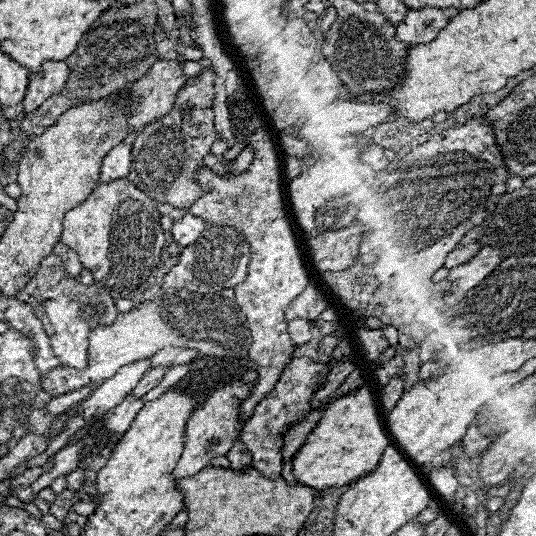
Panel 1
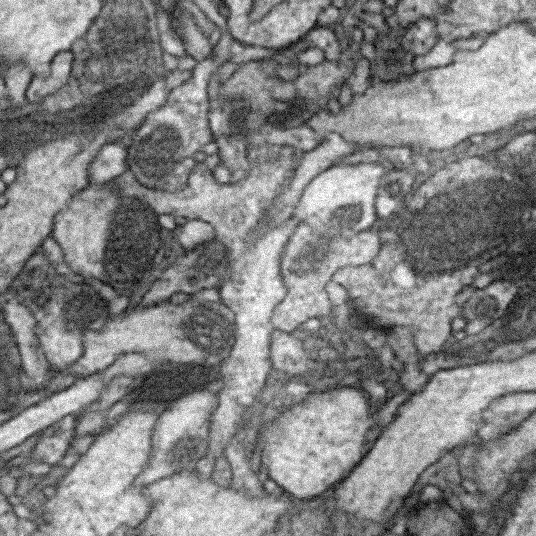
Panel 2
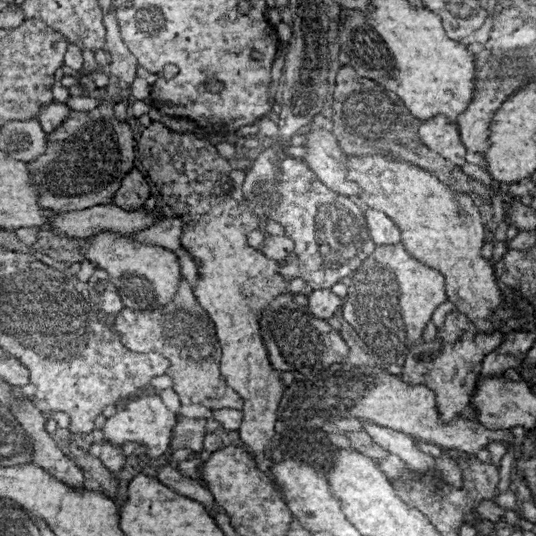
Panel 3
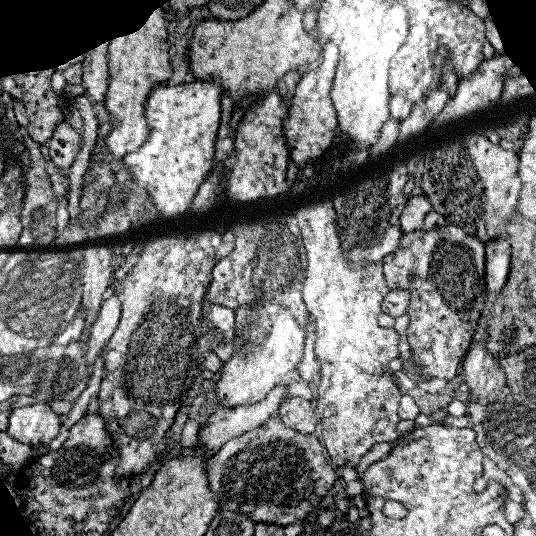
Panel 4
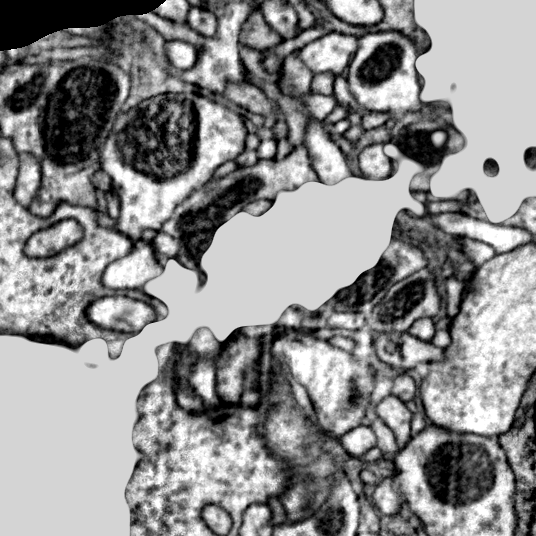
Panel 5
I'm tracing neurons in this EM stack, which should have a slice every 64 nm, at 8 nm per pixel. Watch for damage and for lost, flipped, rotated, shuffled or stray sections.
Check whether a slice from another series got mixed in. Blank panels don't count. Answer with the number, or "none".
5

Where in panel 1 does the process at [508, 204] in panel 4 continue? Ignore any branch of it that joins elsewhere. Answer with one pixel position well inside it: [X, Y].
[118, 233]

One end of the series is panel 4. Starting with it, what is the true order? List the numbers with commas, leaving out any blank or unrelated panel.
4, 3, 1, 2

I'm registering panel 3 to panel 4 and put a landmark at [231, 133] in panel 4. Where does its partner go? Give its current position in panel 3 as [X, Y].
[223, 518]

